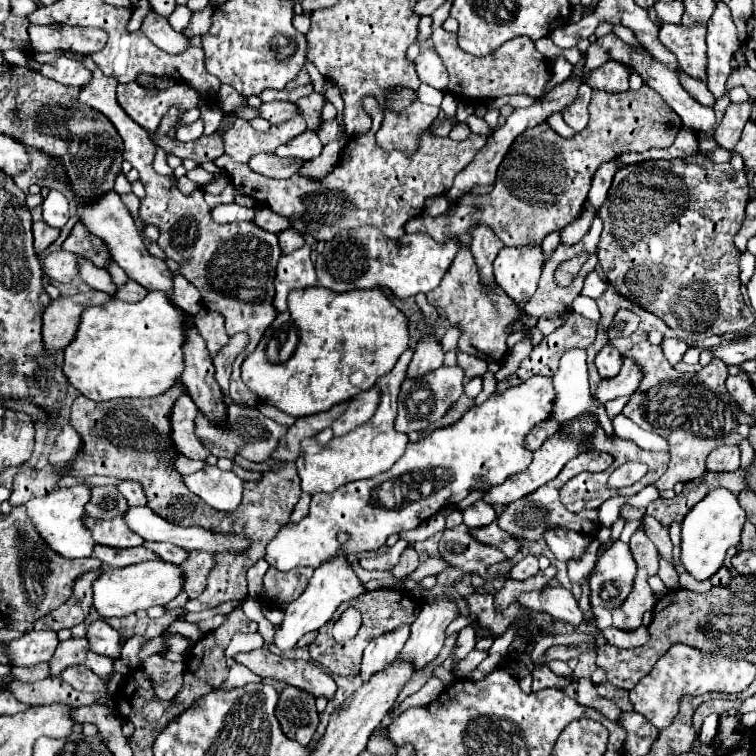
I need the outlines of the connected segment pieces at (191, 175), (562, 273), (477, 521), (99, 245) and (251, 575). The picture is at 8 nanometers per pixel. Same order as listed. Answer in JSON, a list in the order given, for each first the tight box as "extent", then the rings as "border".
[{"extent":[186,166,214,186],"border":[[[199,166],[187,172],[186,176],[200,186],[203,186],[214,179],[214,176],[212,174],[208,173]]]},{"extent":[555,255,587,287],"border":[[[575,255],[569,261],[563,261],[555,271],[555,283],[567,287],[573,281],[573,273],[579,273],[579,267],[585,263],[587,255]]]},{"extent":[463,499,497,529],"border":[[[479,499],[479,501],[473,503],[473,505],[469,505],[469,507],[463,511],[463,523],[465,523],[469,529],[489,525],[495,517],[497,517],[497,515],[495,515],[495,509],[491,507],[491,503],[483,503],[483,499]]]},{"extent":[63,223,109,267],"border":[[[75,223],[75,227],[71,229],[69,237],[63,241],[63,249],[65,251],[71,251],[75,255],[81,255],[85,259],[89,259],[91,263],[95,263],[97,267],[105,267],[107,265],[107,259],[109,259],[109,249],[107,245],[93,237],[83,223]]]},{"extent":[247,559,267,599],"border":[[[259,559],[249,571],[247,571],[247,583],[249,583],[249,597],[251,599],[257,599],[259,593],[261,593],[261,581],[263,581],[263,575],[267,573],[267,561],[265,559]]]}]

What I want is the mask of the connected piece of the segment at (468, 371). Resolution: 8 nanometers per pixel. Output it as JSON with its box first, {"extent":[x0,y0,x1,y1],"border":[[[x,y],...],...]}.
{"extent":[459,353,487,383],"border":[[[459,353],[459,367],[465,369],[465,383],[469,383],[475,377],[485,377],[487,369],[487,361],[479,359],[475,355],[467,355],[467,353]]]}

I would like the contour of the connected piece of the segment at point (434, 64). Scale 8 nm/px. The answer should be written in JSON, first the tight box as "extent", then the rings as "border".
{"extent":[415,49,447,91],"border":[[[423,49],[421,55],[415,59],[415,67],[419,73],[419,79],[439,91],[445,91],[447,87],[447,69],[443,67],[443,61],[439,55],[435,55],[435,49]]]}

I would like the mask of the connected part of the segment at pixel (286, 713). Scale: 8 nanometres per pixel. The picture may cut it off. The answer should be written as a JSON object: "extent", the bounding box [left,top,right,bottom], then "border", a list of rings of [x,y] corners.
{"extent":[277,687,319,745],"border":[[[285,687],[279,693],[277,719],[291,739],[309,745],[313,733],[319,725],[319,715],[315,709],[315,697],[297,687]]]}

